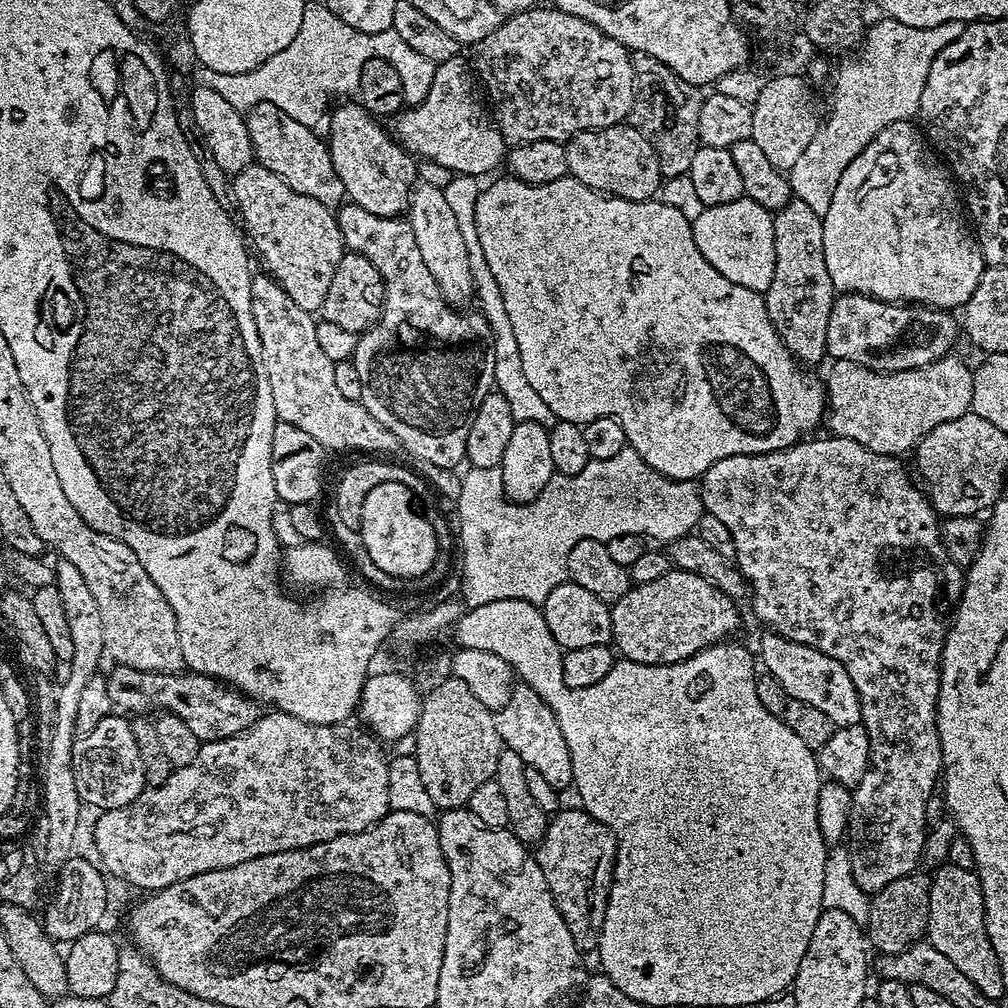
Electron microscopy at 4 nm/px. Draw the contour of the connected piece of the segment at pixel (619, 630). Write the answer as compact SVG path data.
M673 570L654 582L636 584L628 589L612 609L612 639L615 651L625 660L639 664L677 664L698 654L710 644L723 644L736 632L740 624L737 601L730 599L718 586L706 582L693 572Z

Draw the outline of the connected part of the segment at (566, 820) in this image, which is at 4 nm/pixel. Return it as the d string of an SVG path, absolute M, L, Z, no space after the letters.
M565 807L549 819L547 834L534 855L574 942L581 950L588 950L595 949L600 942L612 875L616 869L618 841L605 824L595 820L583 807L575 807Z

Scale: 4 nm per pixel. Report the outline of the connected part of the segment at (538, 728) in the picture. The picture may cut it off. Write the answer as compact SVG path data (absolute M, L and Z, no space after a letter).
M517 683L512 690L510 702L506 702L506 706L499 709L496 725L506 747L517 752L527 767L538 770L542 778L550 782L550 786L554 786L557 790L573 787L572 759L570 746L566 744L566 734L562 732L562 726L554 710L546 706L546 702L529 684Z

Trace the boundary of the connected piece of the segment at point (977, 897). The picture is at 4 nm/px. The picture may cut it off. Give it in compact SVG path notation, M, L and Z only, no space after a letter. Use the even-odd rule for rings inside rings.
M955 862L941 864L939 868L931 873L931 877L930 918L928 919L928 931L926 933L927 943L932 944L934 950L946 954L946 958L950 958L950 962L954 962L954 966L958 966L958 970L962 970L962 974L966 974L966 978L970 978L970 982L974 982L974 986L978 986L978 990L982 990L982 994L986 994L986 998L997 1002L1003 1001L1006 982L1002 978L1002 966L994 954L994 946L990 942L986 930L984 895L982 894L980 879L978 879L971 867L963 868L962 865L955 864Z

